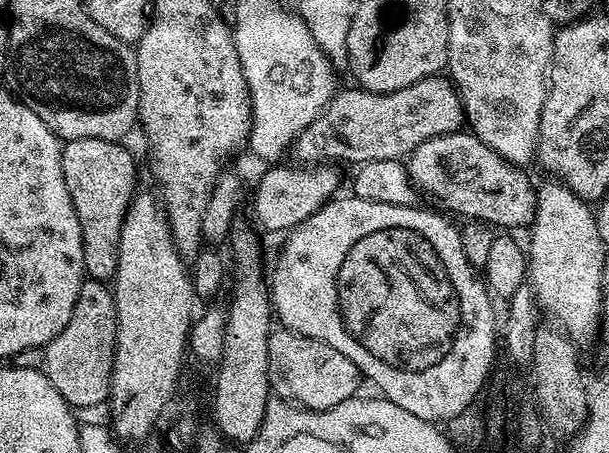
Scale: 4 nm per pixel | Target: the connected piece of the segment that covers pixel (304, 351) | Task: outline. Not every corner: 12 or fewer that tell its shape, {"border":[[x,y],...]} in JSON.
{"border":[[278,328],[270,388],[307,410],[355,397],[362,373],[332,344]]}

